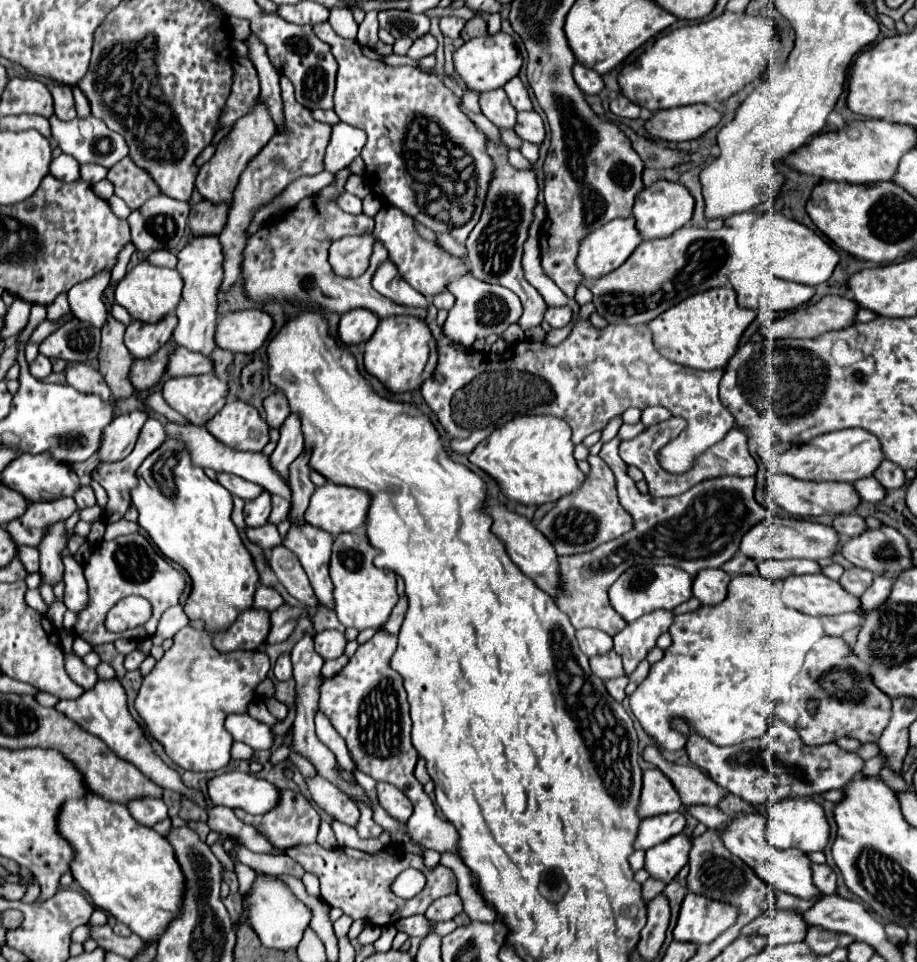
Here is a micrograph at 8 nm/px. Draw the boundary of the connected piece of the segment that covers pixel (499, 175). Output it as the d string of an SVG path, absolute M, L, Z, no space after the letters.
M487 138L487 154L491 156L495 170L489 182L483 214L465 242L467 260L469 260L471 274L475 274L477 280L501 284L519 296L523 306L519 324L523 330L527 330L541 324L543 312L547 308L545 300L541 300L541 294L523 278L523 270L521 270L523 244L529 238L529 226L533 222L533 210L537 206L539 184L533 168L517 170L507 162L507 146L503 142L493 142Z

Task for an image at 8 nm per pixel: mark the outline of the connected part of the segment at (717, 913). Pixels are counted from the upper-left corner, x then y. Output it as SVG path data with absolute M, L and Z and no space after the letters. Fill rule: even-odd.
M687 892L681 904L673 936L679 942L705 944L723 934L727 928L731 928L737 916L739 912L733 904L711 900L695 892Z

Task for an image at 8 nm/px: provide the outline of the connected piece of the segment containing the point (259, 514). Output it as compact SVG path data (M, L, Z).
M265 490L255 500L245 502L245 522L247 526L261 526L267 524L271 514L271 494Z

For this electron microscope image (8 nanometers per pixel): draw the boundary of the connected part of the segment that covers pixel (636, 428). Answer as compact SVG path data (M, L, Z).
M641 421L638 422L637 424L623 423L618 432L618 436L622 440L630 440L631 438L634 438L635 436L639 435L644 429L645 426Z

